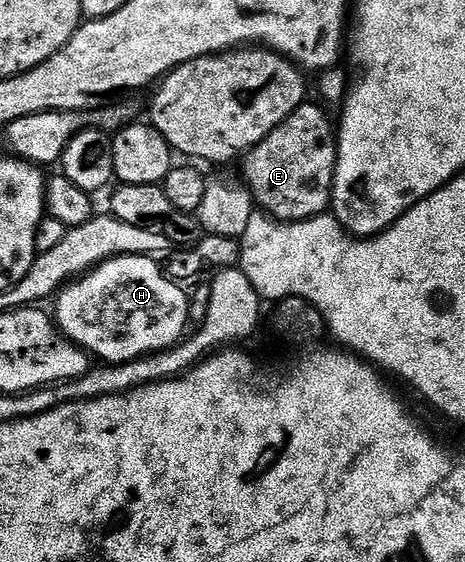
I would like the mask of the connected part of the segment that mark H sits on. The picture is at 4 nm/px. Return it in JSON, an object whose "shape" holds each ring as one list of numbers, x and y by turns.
{"shape":[[147,254,113,257,104,261,92,277,63,292,59,309,61,325,72,338,91,346,97,360,120,364,136,361,154,353,167,352,183,340,184,331,190,325,191,298,187,290,184,291,181,284,168,277,155,261]]}

